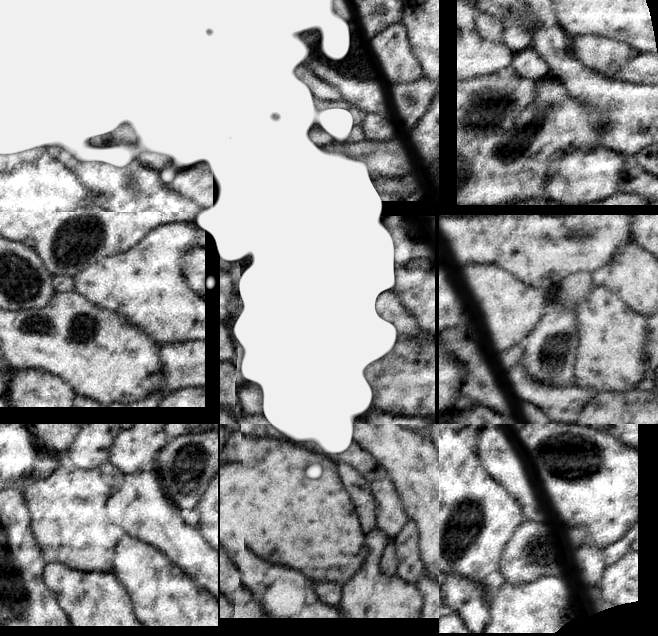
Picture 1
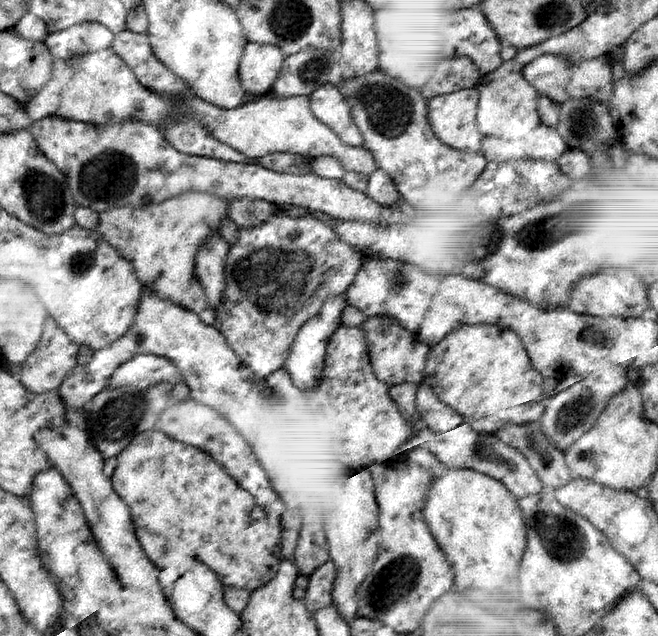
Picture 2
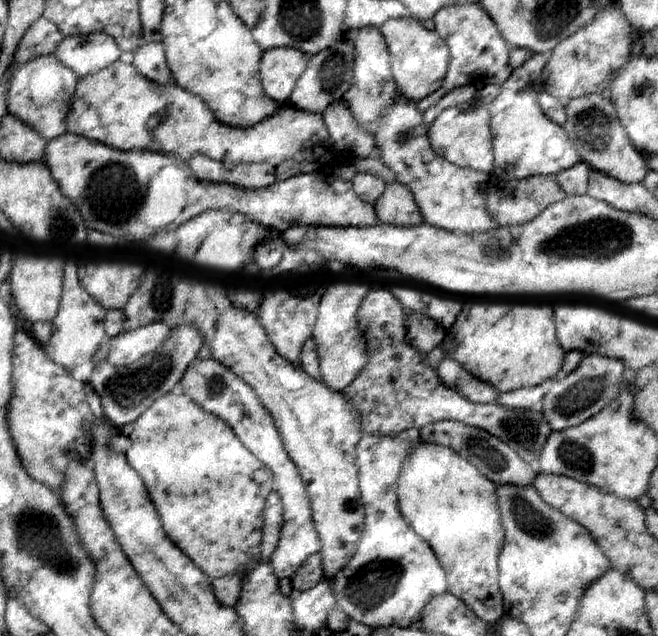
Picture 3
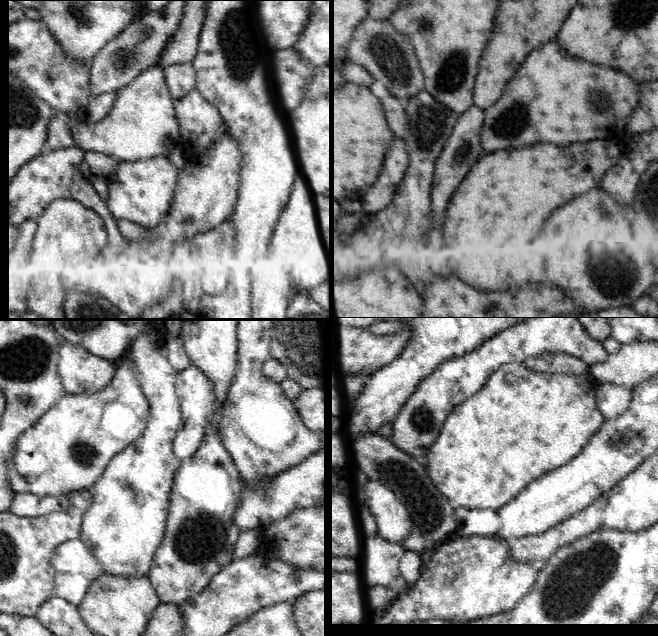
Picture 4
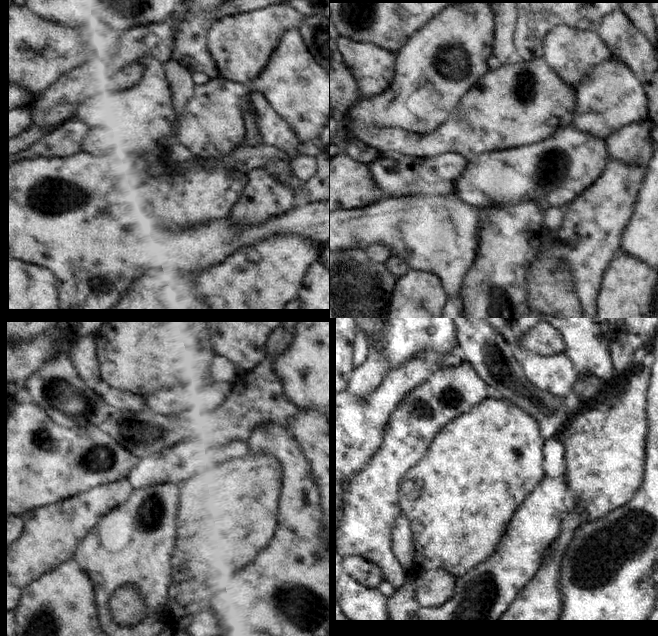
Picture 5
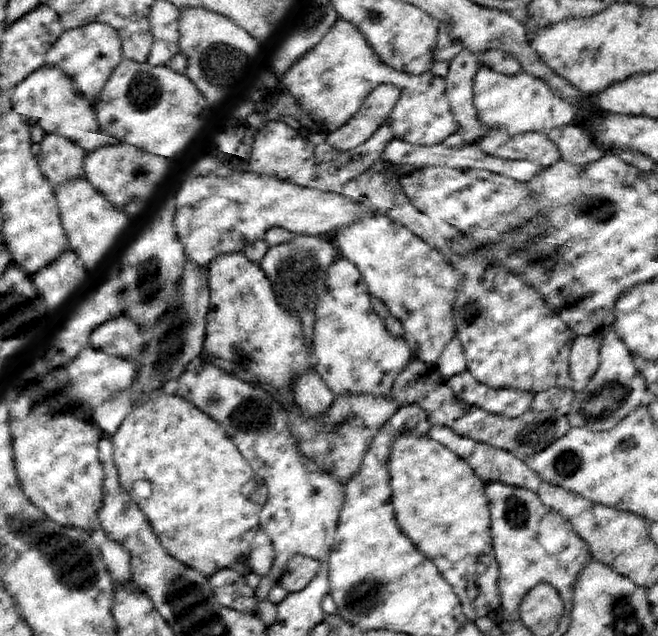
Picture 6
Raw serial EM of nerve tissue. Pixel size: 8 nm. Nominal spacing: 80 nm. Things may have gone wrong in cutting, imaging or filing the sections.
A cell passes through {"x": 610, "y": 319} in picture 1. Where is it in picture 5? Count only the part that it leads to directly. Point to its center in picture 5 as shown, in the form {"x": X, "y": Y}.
{"x": 41, "y": 463}

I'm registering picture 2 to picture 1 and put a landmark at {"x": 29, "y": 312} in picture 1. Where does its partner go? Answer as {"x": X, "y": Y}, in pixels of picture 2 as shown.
{"x": 39, "y": 231}

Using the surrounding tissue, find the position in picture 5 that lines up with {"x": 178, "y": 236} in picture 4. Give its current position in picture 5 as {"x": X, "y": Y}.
{"x": 252, "y": 152}

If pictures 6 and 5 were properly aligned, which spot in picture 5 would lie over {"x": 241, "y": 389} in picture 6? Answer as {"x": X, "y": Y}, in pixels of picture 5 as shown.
{"x": 425, "y": 385}

